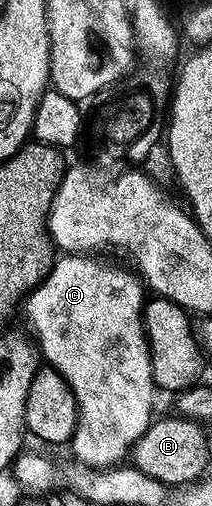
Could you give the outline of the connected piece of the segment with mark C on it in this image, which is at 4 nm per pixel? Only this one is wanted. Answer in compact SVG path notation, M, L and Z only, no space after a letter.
M67 253L65 256L59 257L55 261L54 266L50 270L49 276L39 284L35 290L30 291L24 302L24 310L26 306L26 318L30 321L29 329L32 331L38 346L41 347L41 357L53 369L57 370L58 375L70 386L70 391L74 394L74 399L78 405L78 423L74 429L74 437L72 439L72 447L74 446L73 457L79 463L92 466L97 470L106 467L117 467L123 461L122 457L129 455L133 451L134 446L140 440L140 436L144 436L144 432L150 427L154 410L154 394L156 395L156 387L154 385L154 377L152 376L152 364L150 363L150 346L146 342L146 329L142 327L142 308L144 305L144 283L137 273L126 270L118 270L114 274L114 278L106 278L106 266L94 256L83 256L81 253Z

